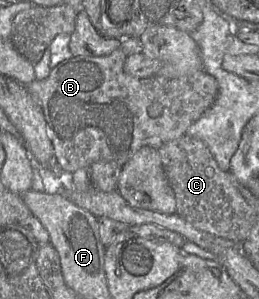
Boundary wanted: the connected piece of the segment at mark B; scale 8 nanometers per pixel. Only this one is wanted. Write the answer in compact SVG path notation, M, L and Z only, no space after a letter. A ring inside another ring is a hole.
M120 48L106 56L72 56L53 67L45 79L34 79L25 85L42 108L55 164L62 172L73 174L78 169L90 168L97 161L114 161L123 166L144 146L158 149L185 135L189 127L213 105L218 95L216 79L204 71L178 78L156 75L137 78L124 71L126 59L127 55ZM153 103L159 103L163 108L162 114L156 118L148 114Z

